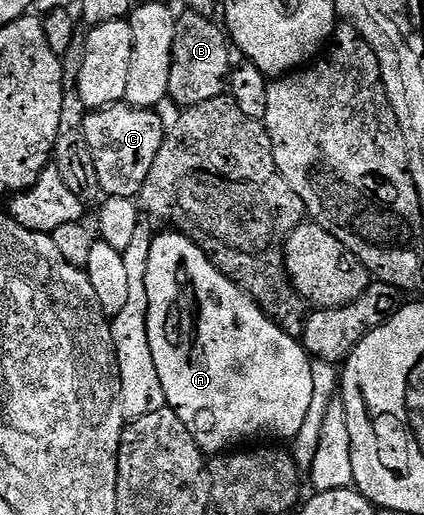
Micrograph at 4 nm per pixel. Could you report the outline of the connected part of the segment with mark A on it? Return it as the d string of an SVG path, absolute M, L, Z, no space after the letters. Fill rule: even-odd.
M166 229L163 235L158 235L148 244L148 261L146 262L146 288L148 289L148 341L152 345L152 361L156 361L156 373L160 373L160 385L166 394L166 406L170 407L184 421L188 433L200 445L203 453L210 457L217 457L239 445L246 445L249 439L258 441L293 441L300 433L308 409L312 404L312 359L307 354L303 344L295 336L284 333L274 324L272 319L262 312L262 308L248 292L235 285L224 273L220 273L213 261L198 248L186 235L179 231Z

